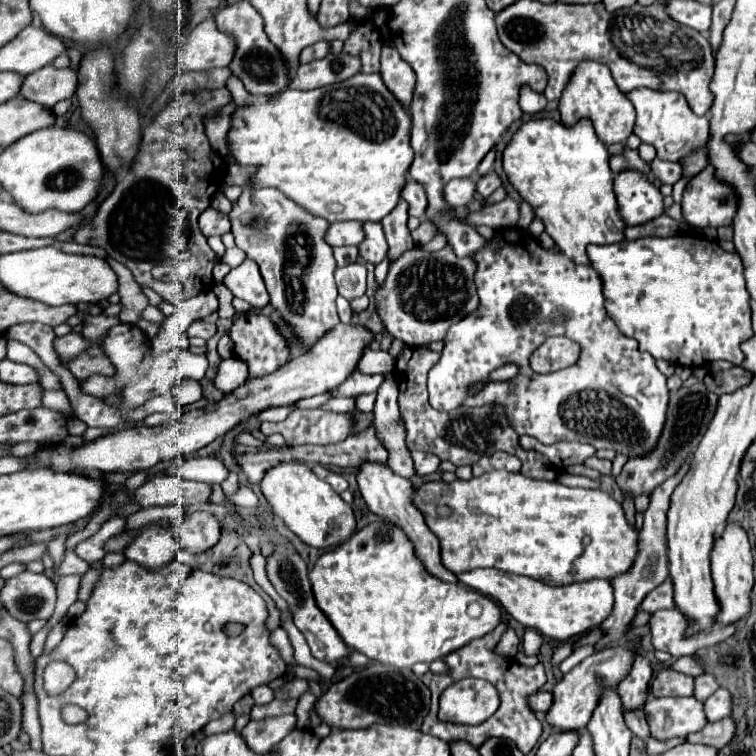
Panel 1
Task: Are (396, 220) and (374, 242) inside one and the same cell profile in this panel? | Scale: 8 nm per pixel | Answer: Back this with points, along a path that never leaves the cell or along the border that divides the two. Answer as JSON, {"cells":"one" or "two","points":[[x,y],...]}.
{"cells":"two","points":[[380,223],[385,234],[385,239],[387,240],[389,246],[387,257]]}

